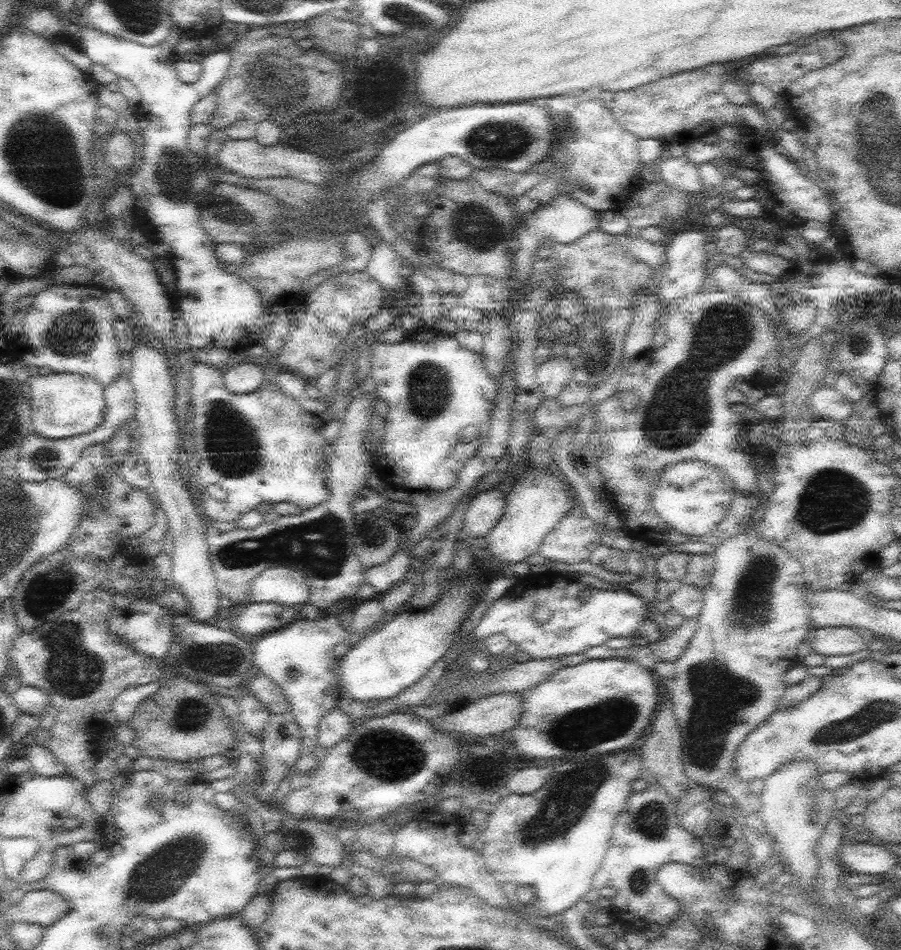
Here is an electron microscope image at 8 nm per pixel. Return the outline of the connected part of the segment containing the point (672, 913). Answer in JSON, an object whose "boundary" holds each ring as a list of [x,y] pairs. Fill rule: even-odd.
{"boundary":[[[655,780],[653,784],[647,782],[647,788],[643,792],[633,792],[627,798],[623,810],[615,818],[605,858],[593,878],[593,890],[617,890],[617,894],[613,896],[613,908],[609,910],[615,922],[637,930],[645,930],[649,926],[667,928],[683,912],[683,906],[679,906],[681,902],[663,892],[663,888],[655,880],[655,874],[669,862],[701,866],[705,864],[703,856],[705,850],[701,840],[691,836],[679,824],[673,798],[667,794],[667,790],[659,784],[659,780]]]}

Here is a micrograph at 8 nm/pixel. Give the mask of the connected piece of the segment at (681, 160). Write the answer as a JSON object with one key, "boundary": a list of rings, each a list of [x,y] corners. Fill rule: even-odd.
{"boundary":[[[687,156],[667,158],[661,164],[657,178],[667,186],[677,186],[677,188],[689,190],[689,192],[703,192],[699,166],[695,162],[691,162]]]}

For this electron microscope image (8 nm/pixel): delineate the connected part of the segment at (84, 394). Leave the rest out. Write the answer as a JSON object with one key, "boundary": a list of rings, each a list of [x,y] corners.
{"boundary":[[[49,374],[29,376],[25,390],[29,392],[31,420],[37,436],[49,438],[75,438],[95,430],[103,422],[103,386],[87,376],[77,374]]]}

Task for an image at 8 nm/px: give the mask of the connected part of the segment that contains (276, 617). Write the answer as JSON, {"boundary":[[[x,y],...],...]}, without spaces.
{"boundary":[[[255,602],[249,604],[231,620],[231,630],[243,636],[253,634],[271,634],[275,630],[281,630],[285,626],[291,626],[295,616],[299,614],[299,608],[287,608],[273,602]]]}

